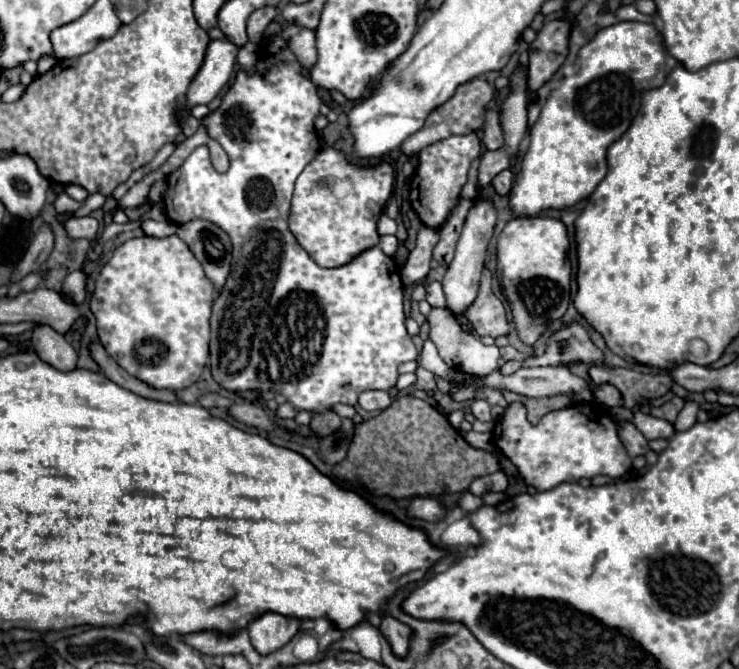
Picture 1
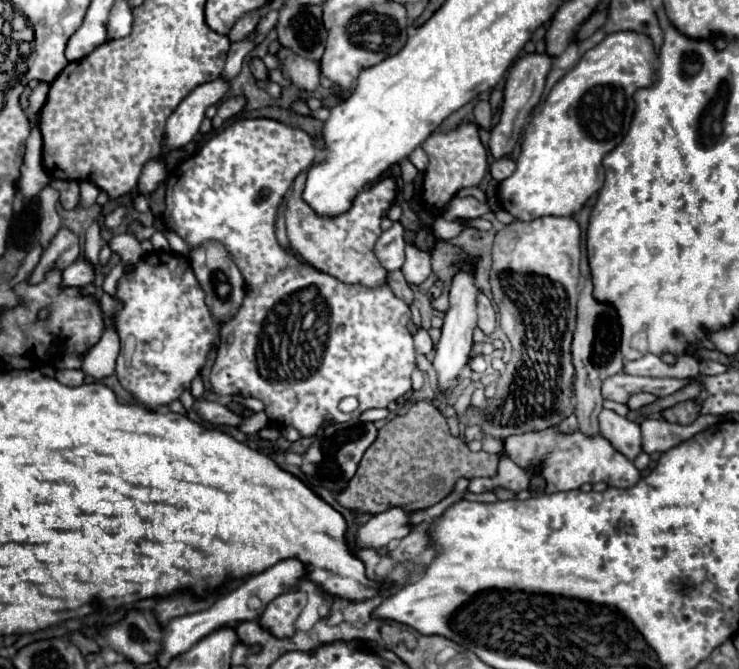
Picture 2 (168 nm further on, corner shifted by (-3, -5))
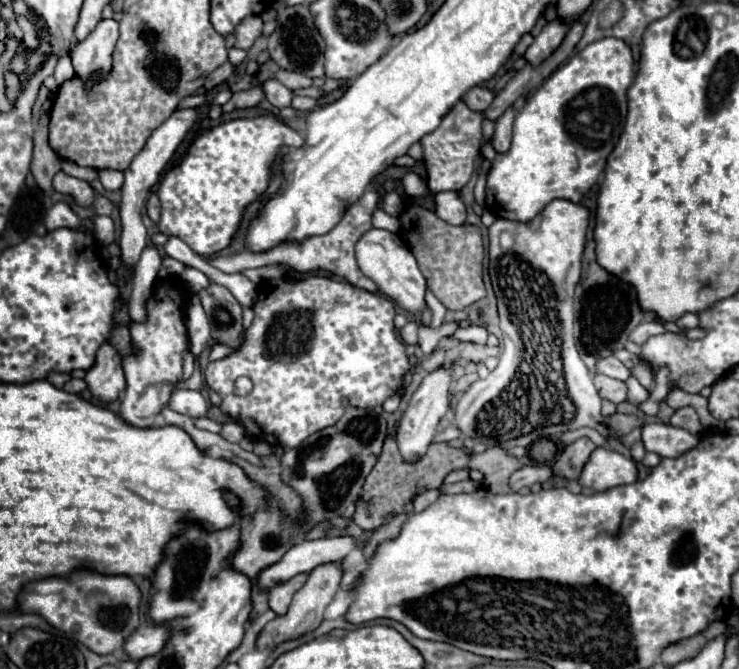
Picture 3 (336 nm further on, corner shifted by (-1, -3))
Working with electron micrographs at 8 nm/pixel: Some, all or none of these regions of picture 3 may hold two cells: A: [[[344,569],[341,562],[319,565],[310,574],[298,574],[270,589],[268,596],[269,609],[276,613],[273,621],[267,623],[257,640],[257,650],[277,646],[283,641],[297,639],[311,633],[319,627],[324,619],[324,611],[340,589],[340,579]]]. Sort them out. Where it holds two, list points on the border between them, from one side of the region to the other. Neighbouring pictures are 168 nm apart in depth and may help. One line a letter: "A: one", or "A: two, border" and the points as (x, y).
A: two, border (308, 574), (305, 582), (293, 595), (287, 611), (277, 616)

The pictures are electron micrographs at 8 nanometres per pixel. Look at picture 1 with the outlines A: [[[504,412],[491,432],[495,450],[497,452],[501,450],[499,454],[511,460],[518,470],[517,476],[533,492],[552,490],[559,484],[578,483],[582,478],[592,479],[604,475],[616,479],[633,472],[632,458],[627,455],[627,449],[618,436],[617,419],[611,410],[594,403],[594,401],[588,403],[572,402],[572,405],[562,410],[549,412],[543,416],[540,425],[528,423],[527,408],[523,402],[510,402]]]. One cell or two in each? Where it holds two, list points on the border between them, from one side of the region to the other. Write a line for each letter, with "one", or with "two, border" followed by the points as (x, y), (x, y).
A: one

